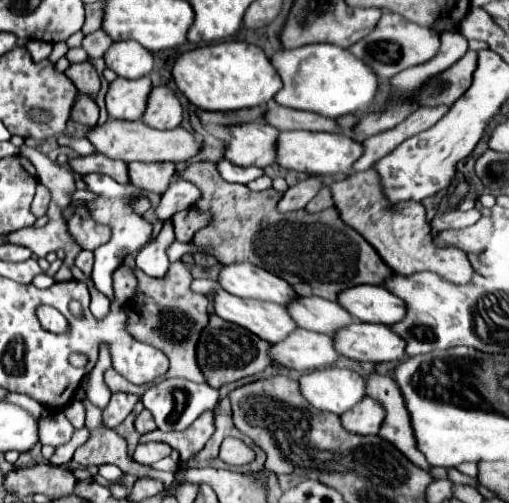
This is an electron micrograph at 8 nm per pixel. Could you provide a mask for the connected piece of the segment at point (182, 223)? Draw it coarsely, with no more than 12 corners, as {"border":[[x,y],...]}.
{"border":[[196,206],[174,214],[176,240],[190,242],[208,226],[210,214]]}

